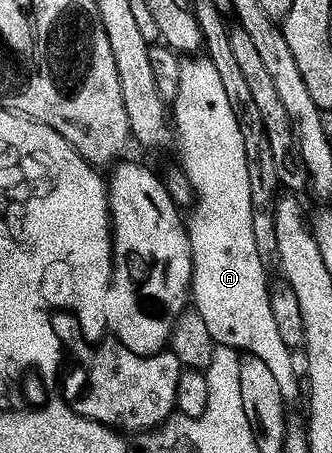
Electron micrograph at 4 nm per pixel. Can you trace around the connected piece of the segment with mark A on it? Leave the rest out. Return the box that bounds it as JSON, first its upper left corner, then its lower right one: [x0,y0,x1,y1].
[172,58,300,402]

